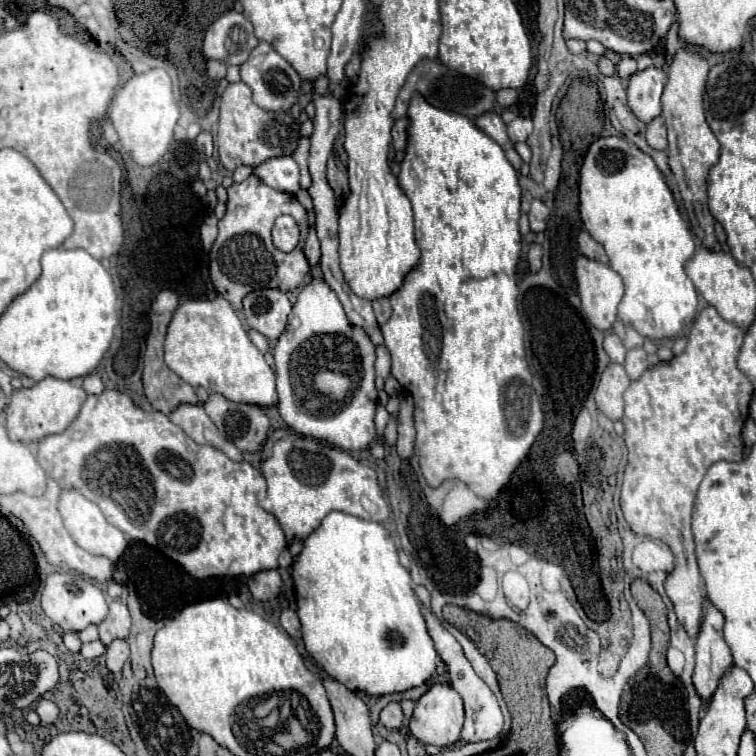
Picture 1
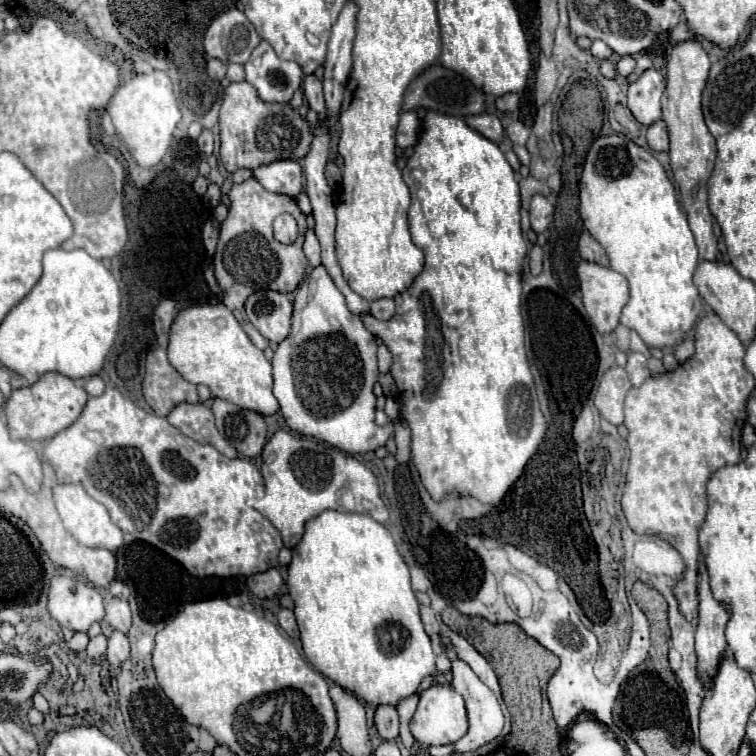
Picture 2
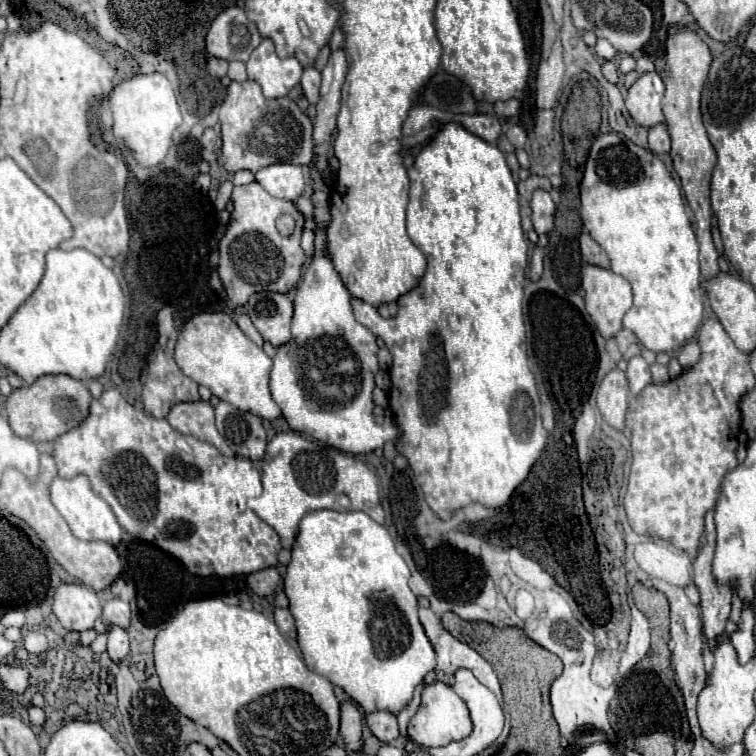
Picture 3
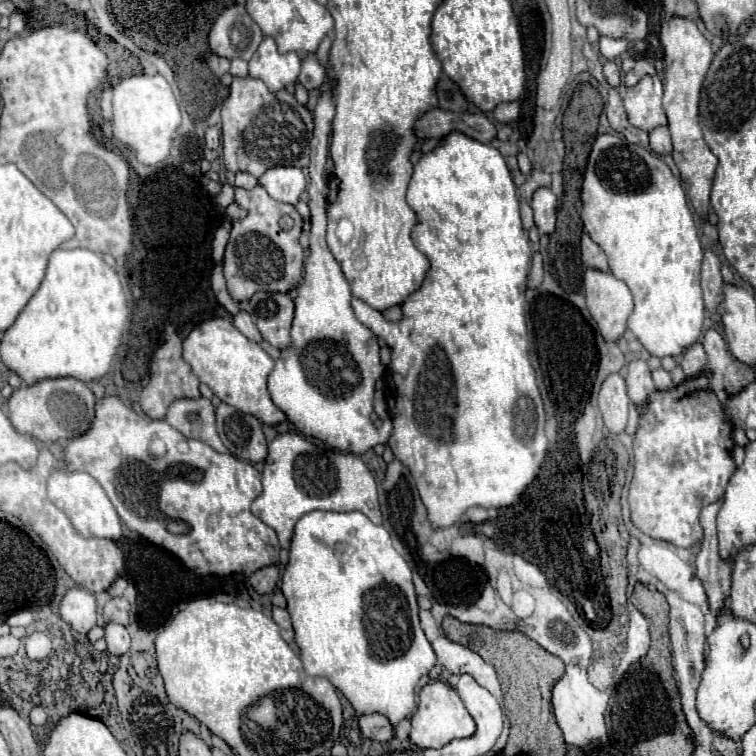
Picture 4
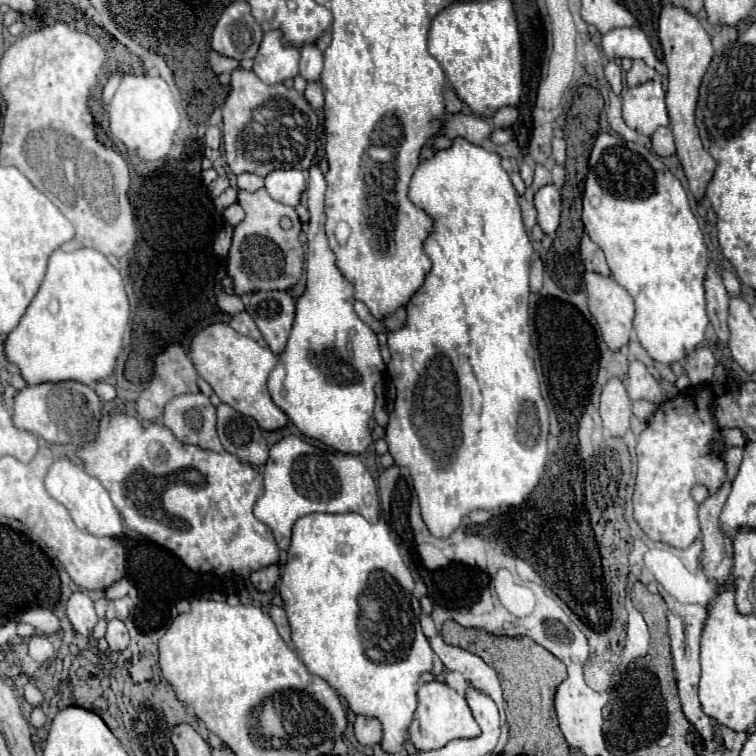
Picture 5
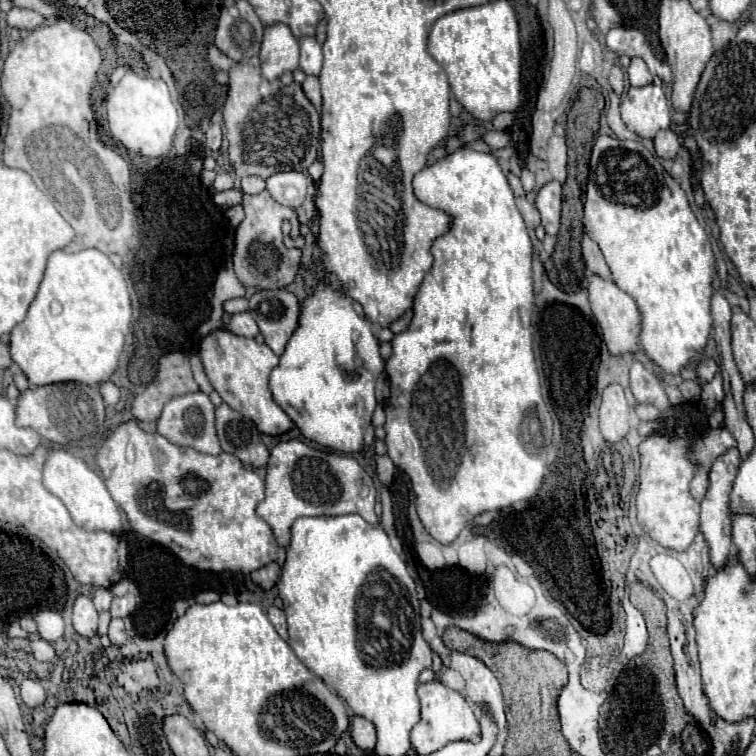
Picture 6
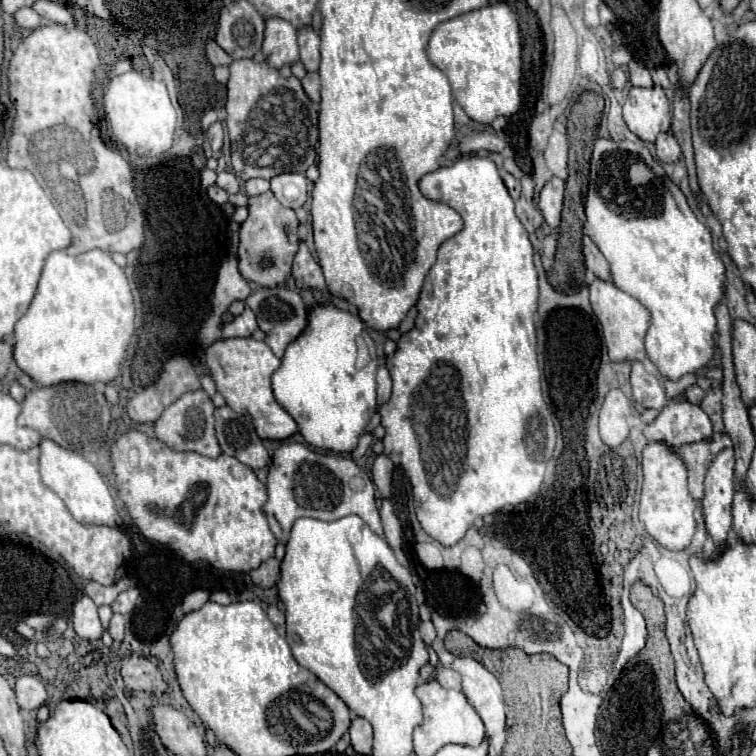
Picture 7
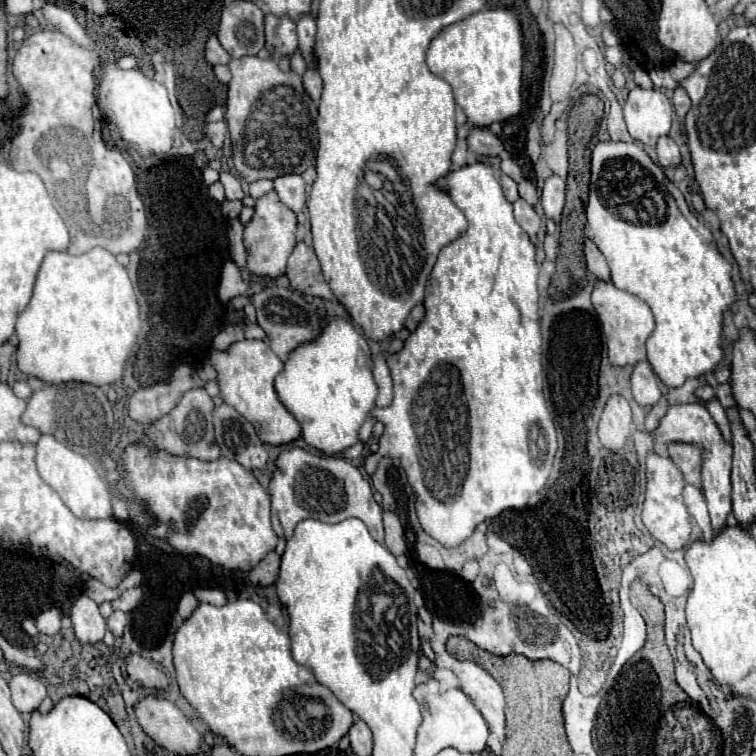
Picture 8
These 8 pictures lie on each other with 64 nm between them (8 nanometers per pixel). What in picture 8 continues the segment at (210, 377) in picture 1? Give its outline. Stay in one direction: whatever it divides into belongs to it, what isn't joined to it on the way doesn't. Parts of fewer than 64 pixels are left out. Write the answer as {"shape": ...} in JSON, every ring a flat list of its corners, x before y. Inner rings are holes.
{"shape":[[240,340,230,344,224,352,210,350,208,362,218,372,220,396,226,404,236,408,246,420,250,420,256,428,256,434,266,444,288,444,300,436,300,424,296,418,282,406,278,394,274,392,274,376,284,368,282,360,270,350,270,346,262,340]]}

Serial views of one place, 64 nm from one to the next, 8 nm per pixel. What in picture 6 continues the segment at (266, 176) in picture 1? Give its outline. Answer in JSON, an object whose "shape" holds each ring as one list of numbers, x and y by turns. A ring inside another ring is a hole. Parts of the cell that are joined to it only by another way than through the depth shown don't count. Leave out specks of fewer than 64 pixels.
{"shape":[[296,170,278,172,266,180,266,190,272,194,272,198,294,210,302,206,302,202,306,198,306,188,308,188,306,176]]}

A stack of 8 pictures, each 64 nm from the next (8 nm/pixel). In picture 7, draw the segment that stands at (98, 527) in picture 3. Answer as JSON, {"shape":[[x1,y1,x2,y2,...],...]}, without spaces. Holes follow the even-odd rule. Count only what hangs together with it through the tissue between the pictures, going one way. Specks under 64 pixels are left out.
{"shape":[[42,440,40,442,40,474,42,474,42,482,64,500,64,504,68,506,76,522,104,524,104,526,116,526,116,528,122,526,122,518,116,510,116,502,112,498,108,484,104,482,98,468,92,462,88,462,84,456,72,450,66,450,52,440]]}

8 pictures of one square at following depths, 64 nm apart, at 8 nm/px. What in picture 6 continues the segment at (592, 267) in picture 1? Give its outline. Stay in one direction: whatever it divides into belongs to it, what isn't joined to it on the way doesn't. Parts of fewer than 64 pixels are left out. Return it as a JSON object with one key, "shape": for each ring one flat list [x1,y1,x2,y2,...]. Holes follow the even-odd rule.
{"shape":[[590,276,588,278,588,294,590,294,590,308,592,314,596,316,602,334,604,334,604,342,610,350,610,354,620,356,620,354,628,354,628,352,636,352,638,350,638,336,640,336,640,310,634,302,632,296,628,296,624,290,620,290,612,280,602,280,600,276]]}

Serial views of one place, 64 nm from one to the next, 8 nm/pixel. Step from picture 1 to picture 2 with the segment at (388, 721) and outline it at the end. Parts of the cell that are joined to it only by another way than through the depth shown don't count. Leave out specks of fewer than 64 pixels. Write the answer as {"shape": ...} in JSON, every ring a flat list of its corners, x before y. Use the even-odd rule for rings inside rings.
{"shape":[[390,704,378,706,374,722,376,722,376,728,384,740,398,738,398,710,396,710,396,706,390,706]]}

